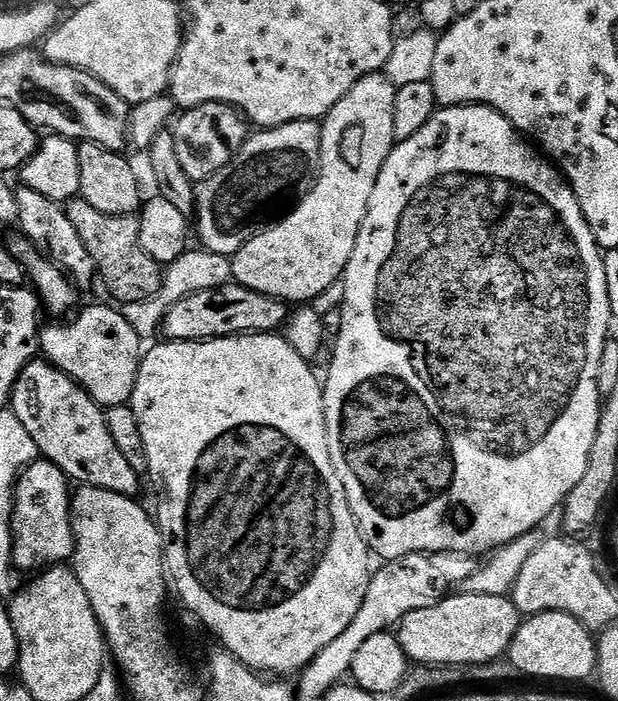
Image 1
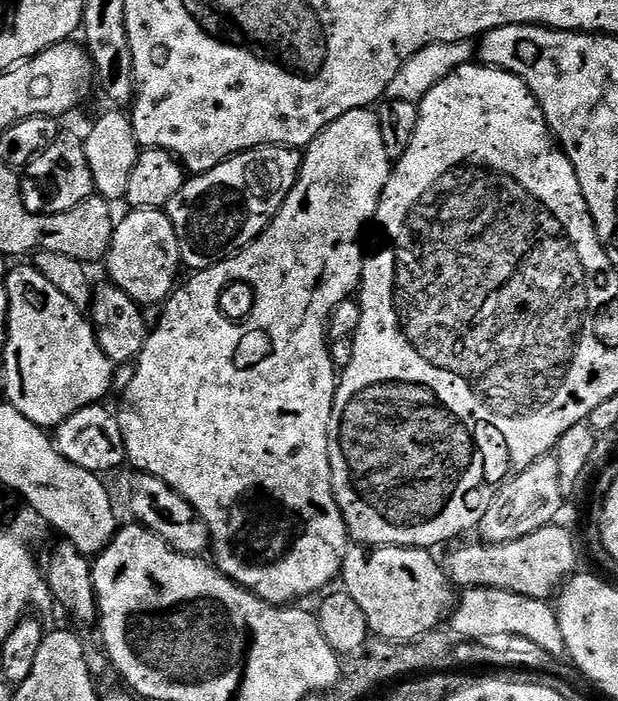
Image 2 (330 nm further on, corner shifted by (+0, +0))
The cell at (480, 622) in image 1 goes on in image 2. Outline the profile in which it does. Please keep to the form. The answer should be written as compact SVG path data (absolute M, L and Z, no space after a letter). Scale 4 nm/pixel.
M349 547L348 552L344 555L342 588L343 591L350 594L350 598L354 598L354 602L358 602L362 614L366 614L368 630L373 637L382 640L413 640L427 632L437 631L443 620L445 623L454 604L454 588L441 561L435 560L432 555L433 553L426 548Z

